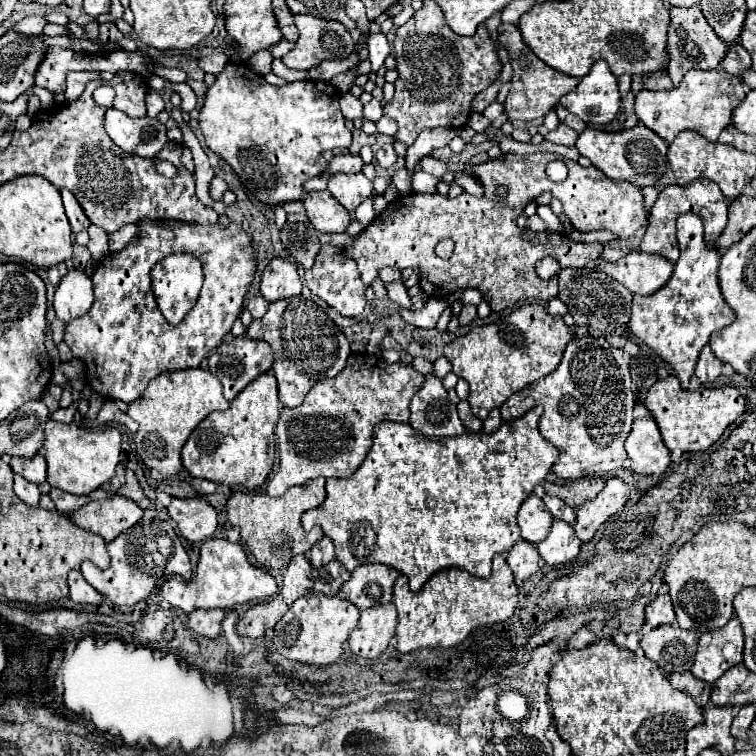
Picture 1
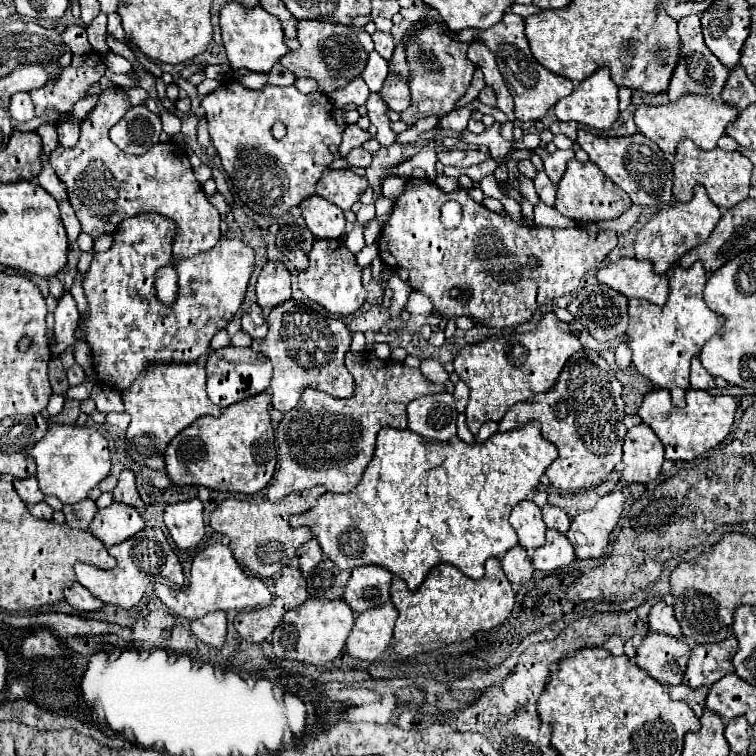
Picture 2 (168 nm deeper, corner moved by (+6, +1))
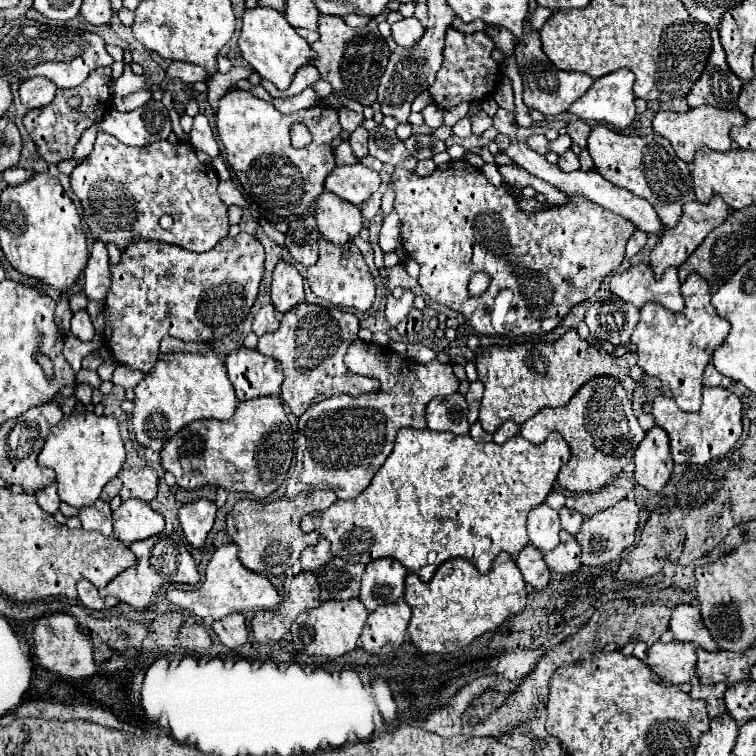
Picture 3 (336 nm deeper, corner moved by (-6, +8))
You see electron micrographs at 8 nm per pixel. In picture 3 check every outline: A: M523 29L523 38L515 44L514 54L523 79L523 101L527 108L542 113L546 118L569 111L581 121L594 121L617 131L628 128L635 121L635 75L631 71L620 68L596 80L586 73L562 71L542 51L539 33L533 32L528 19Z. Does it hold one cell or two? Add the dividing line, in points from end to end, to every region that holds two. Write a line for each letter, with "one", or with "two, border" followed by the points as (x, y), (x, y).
A: two, border (595, 80), (579, 99), (568, 108), (569, 110)

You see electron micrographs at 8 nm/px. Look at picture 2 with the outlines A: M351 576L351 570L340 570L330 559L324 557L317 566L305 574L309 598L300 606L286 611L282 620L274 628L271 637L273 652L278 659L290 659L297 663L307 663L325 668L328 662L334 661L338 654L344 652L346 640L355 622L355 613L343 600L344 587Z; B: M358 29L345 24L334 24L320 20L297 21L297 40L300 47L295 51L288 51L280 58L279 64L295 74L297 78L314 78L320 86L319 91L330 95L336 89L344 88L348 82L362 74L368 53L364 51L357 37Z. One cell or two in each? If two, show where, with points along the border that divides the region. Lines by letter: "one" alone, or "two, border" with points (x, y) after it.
A: two, border (309, 597), (326, 598), (342, 599)
B: one

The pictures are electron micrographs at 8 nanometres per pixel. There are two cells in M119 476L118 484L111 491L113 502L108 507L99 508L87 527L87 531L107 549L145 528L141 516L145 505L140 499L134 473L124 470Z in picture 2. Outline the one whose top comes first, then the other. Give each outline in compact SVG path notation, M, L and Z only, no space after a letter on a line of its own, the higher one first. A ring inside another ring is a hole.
M124 470L118 477L118 484L112 489L113 501L133 506L139 513L143 513L145 505L140 499L136 487L135 475L132 470Z
M111 502L108 507L99 508L87 531L109 549L113 544L120 544L129 536L134 536L145 528L144 519L136 508L121 502Z

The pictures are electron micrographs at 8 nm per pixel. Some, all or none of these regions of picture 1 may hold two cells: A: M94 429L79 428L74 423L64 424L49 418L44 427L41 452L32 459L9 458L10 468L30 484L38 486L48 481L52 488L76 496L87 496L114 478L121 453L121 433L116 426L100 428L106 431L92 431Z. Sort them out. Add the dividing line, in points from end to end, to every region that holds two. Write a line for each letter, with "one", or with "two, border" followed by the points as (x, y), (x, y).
A: two, border (40, 453), (43, 455), (46, 464), (47, 480)

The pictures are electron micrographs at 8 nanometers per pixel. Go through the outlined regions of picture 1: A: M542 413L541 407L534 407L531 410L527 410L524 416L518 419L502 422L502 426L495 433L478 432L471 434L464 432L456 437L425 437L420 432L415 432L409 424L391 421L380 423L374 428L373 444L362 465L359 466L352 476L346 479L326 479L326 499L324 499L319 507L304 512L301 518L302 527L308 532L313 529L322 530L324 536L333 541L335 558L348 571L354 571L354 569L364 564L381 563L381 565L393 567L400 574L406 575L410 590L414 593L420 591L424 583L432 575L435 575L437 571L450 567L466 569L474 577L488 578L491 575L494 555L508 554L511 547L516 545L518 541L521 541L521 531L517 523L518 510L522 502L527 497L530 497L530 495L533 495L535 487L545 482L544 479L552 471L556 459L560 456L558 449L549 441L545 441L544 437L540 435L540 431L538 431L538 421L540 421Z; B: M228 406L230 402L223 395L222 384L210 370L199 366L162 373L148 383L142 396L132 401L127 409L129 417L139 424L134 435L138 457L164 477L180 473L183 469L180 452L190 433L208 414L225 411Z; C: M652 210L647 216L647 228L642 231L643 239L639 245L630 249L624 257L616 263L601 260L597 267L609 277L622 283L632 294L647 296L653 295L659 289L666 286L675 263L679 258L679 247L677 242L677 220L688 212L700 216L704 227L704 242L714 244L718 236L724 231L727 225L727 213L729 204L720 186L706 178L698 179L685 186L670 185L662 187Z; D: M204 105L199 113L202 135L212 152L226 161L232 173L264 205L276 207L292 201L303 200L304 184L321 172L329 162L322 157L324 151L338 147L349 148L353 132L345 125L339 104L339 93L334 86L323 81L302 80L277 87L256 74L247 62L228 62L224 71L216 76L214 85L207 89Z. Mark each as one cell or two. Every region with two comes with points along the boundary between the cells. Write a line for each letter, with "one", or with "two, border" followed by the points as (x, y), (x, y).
A: one
B: one
C: two, border (635, 249), (659, 254), (674, 264)
D: one

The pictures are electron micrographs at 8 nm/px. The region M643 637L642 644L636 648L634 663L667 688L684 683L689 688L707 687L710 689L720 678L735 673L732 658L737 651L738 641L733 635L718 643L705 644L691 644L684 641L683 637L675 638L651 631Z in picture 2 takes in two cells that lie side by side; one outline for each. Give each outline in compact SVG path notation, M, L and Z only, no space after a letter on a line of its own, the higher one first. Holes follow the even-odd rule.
M651 631L643 637L642 644L636 648L634 663L667 688L683 683L693 644L683 637Z
M733 635L718 643L693 644L683 683L689 688L710 689L720 678L735 673L732 658L737 648L738 641Z

